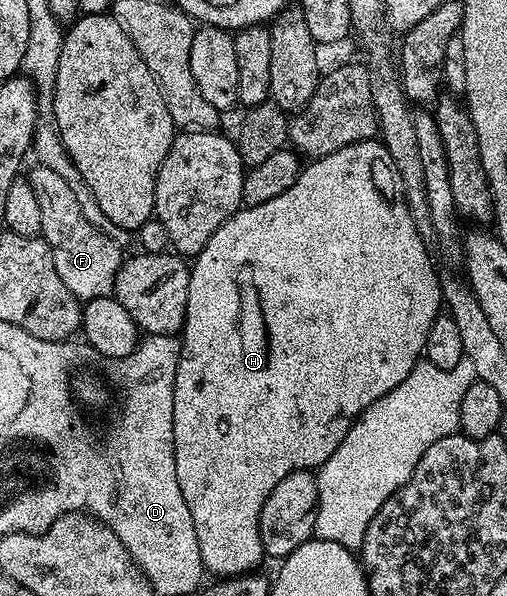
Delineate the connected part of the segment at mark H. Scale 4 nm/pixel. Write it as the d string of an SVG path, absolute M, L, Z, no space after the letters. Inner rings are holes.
M371 139L357 141L348 147L340 147L340 151L334 151L332 155L324 155L311 160L298 174L296 183L292 183L292 187L288 187L288 191L284 191L284 195L276 195L276 199L268 199L268 203L248 205L239 209L237 213L233 213L218 228L216 235L212 235L212 239L208 239L208 243L204 243L204 251L200 251L197 257L193 258L190 265L190 282L188 283L186 322L182 325L180 334L182 354L178 360L176 379L174 380L174 458L176 459L176 483L180 483L180 495L184 495L184 503L188 503L188 511L192 511L192 519L196 527L196 543L200 543L200 559L203 570L207 574L215 573L213 575L215 578L225 579L240 577L257 570L258 564L264 561L258 520L260 511L264 507L264 499L268 499L268 495L272 495L272 487L276 487L276 483L280 483L280 479L284 479L284 475L292 475L301 469L314 471L321 467L330 458L332 451L336 451L336 447L340 447L344 435L348 435L348 431L354 425L354 420L368 407L372 407L372 403L376 403L376 399L388 395L388 391L392 391L392 387L400 387L400 383L404 383L404 379L408 379L408 371L412 371L412 367L418 364L426 347L428 331L436 316L434 305L441 306L443 304L440 273L439 270L433 269L434 261L430 258L426 245L427 242L418 233L416 223L410 214L410 208L406 202L406 192L402 189L400 171L396 171L396 163L392 163L392 155L388 155L386 146L382 144L381 140Z

